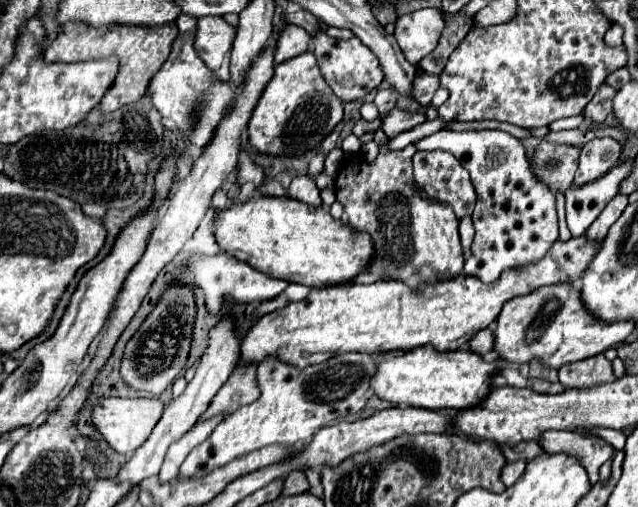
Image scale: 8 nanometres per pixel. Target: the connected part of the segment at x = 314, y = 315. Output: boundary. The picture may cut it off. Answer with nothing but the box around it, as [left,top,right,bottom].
[236,237,600,369]

